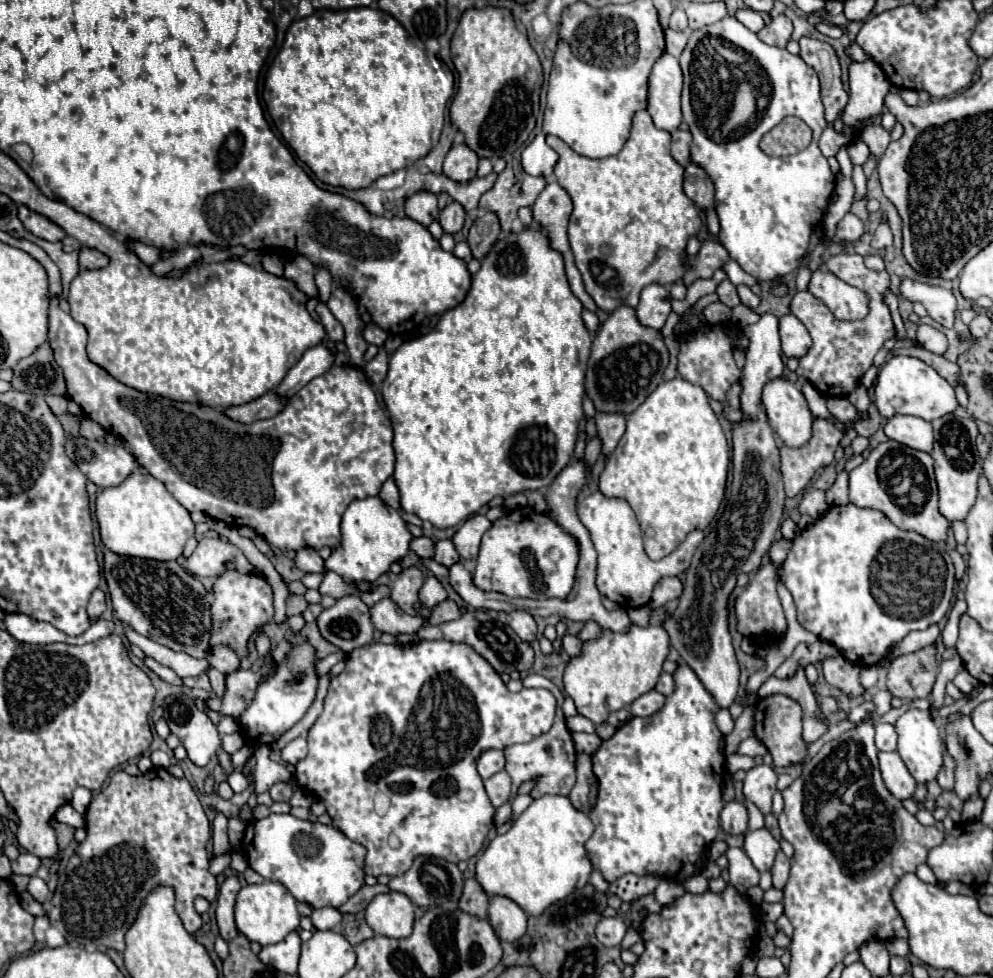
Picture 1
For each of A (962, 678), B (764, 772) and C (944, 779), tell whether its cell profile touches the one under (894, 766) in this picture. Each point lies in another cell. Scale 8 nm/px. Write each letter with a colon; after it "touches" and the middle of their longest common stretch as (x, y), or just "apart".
A: apart
B: apart
C: apart

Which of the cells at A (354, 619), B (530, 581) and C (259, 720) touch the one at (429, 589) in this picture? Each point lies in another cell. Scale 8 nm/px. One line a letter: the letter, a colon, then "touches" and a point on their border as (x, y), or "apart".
A: apart
B: apart
C: apart

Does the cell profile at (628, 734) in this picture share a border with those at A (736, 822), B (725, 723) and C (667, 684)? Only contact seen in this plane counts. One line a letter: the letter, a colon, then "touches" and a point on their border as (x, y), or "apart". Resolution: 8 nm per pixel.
A: touches (719, 817)
B: touches (716, 724)
C: touches (674, 686)

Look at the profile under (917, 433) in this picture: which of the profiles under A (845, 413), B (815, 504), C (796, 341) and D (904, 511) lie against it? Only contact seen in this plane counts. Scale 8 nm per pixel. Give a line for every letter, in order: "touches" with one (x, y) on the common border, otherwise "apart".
A: apart
B: apart
C: apart
D: touches (907, 446)

